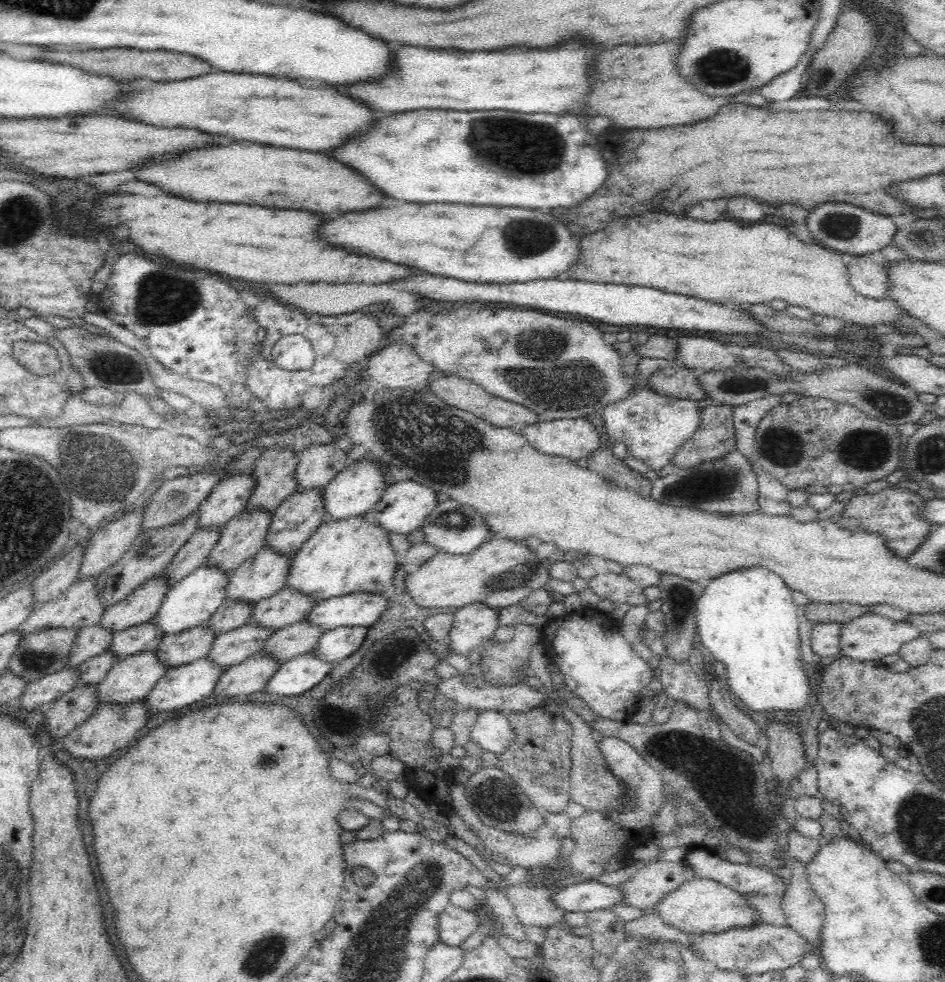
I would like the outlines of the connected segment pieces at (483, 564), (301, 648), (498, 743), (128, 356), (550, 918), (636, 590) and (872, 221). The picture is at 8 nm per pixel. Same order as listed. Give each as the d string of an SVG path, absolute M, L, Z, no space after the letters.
M494 538L480 544L474 552L466 555L437 554L415 568L404 578L408 596L422 608L464 608L480 603L490 608L506 608L519 604L537 589L545 587L550 579L549 563L539 563L536 552L526 548L524 542Z
M307 619L300 620L292 626L286 626L286 628L280 628L273 632L266 640L261 652L272 657L275 662L281 665L311 652L322 633Z
M484 710L479 712L474 726L470 729L469 740L483 751L502 753L514 733L504 718L503 711Z
M70 326L56 330L56 338L68 350L73 368L81 370L79 377L81 388L104 387L114 392L136 392L149 398L160 398L160 390L154 384L150 367L136 349L122 344L114 337L96 336L83 327Z
M528 877L524 878L524 882L502 890L513 904L516 920L519 920L524 927L547 928L560 924L566 912L560 910L549 899L555 890L552 891L547 887L533 887L527 879Z
M604 572L596 574L588 580L588 590L591 590L601 600L610 600L616 604L626 603L631 607L641 607L648 604L643 589L629 577Z
M840 202L817 204L806 215L805 224L810 238L817 245L850 255L878 255L879 250L893 240L896 232L892 218L868 212L861 206L840 204Z

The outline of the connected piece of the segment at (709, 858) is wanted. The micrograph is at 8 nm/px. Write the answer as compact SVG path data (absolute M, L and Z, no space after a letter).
M695 847L686 852L685 857L680 861L685 868L691 872L692 878L707 878L715 880L736 892L744 895L746 893L758 893L768 895L775 900L782 898L788 881L771 874L765 869L752 867L752 865L731 862L729 859L720 859L718 855L705 847Z

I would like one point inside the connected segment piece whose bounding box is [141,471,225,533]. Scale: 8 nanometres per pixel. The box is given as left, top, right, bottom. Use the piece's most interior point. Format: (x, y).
(179, 498)

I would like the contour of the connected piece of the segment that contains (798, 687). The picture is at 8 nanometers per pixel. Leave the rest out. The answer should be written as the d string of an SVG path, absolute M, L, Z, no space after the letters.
M759 566L729 573L706 584L707 588L697 602L697 632L714 660L725 666L727 683L734 696L746 706L746 710L758 714L808 710L816 691L801 658L801 641L798 636L801 608L792 601L793 592L780 577Z

